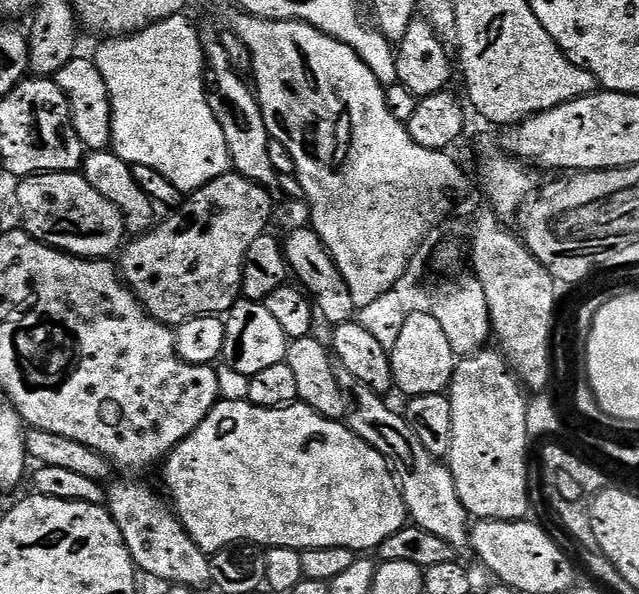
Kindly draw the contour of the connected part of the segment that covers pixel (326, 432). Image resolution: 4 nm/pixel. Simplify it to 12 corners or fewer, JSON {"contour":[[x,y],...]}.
{"contour":[[221,398],[163,460],[206,553],[372,553],[384,454],[299,401]]}

